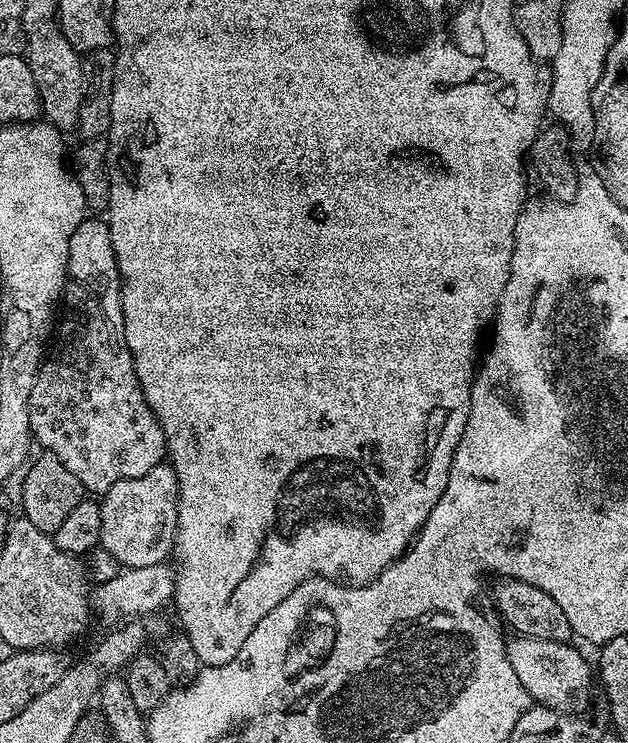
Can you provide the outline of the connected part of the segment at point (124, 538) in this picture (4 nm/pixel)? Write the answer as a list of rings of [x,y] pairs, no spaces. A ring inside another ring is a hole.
[[[167,462],[154,466],[154,470],[150,470],[142,478],[126,478],[122,482],[114,482],[114,486],[110,486],[110,490],[103,493],[99,501],[102,514],[99,547],[112,554],[124,568],[141,568],[165,563],[176,542],[176,502],[179,499],[176,472]]]

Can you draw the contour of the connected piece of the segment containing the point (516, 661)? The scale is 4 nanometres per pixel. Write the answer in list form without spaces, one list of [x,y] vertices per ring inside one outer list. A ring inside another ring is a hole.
[[[513,635],[507,641],[508,666],[518,674],[518,682],[526,686],[529,697],[536,704],[544,704],[559,712],[569,714],[580,710],[588,700],[588,687],[594,682],[594,672],[588,669],[588,660],[572,648],[571,643],[542,642],[542,638]],[[593,674],[593,676],[592,676]]]

